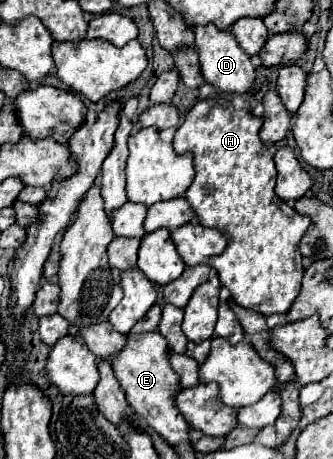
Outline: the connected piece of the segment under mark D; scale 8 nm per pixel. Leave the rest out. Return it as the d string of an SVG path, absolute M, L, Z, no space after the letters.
M214 24L206 26L196 26L194 28L195 47L200 56L200 66L202 66L202 76L206 82L212 86L218 86L222 92L246 92L254 78L256 78L256 68L252 66L250 56L238 46L236 38L228 30L218 30Z

